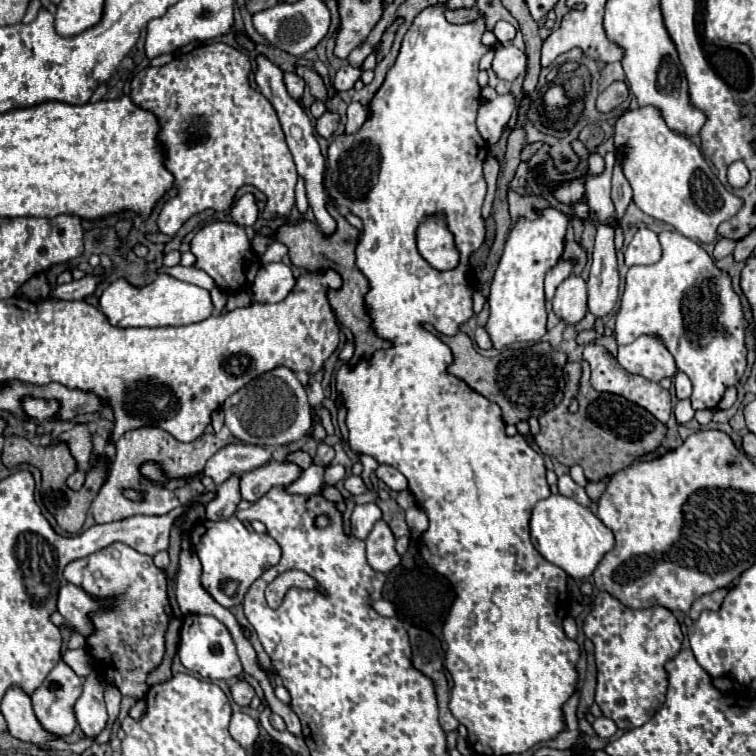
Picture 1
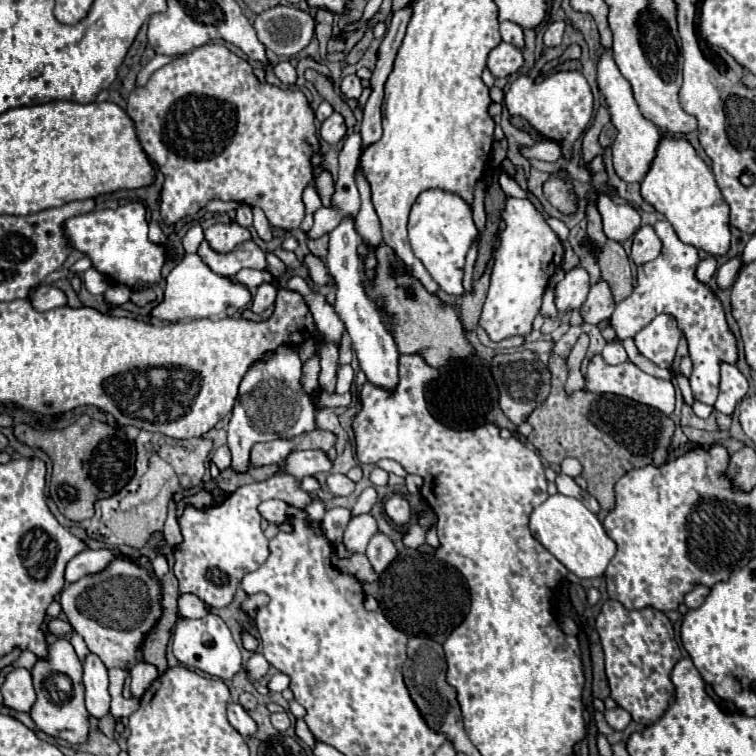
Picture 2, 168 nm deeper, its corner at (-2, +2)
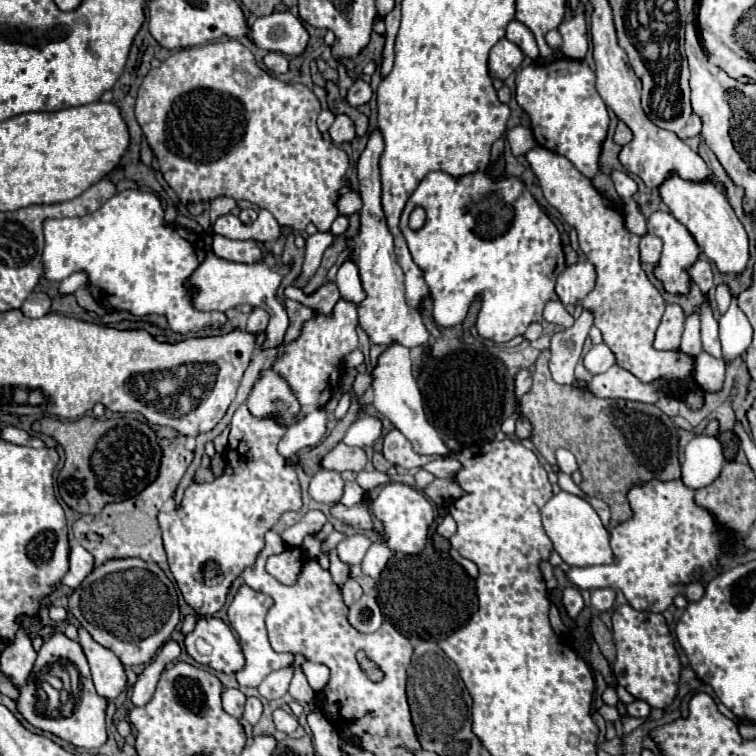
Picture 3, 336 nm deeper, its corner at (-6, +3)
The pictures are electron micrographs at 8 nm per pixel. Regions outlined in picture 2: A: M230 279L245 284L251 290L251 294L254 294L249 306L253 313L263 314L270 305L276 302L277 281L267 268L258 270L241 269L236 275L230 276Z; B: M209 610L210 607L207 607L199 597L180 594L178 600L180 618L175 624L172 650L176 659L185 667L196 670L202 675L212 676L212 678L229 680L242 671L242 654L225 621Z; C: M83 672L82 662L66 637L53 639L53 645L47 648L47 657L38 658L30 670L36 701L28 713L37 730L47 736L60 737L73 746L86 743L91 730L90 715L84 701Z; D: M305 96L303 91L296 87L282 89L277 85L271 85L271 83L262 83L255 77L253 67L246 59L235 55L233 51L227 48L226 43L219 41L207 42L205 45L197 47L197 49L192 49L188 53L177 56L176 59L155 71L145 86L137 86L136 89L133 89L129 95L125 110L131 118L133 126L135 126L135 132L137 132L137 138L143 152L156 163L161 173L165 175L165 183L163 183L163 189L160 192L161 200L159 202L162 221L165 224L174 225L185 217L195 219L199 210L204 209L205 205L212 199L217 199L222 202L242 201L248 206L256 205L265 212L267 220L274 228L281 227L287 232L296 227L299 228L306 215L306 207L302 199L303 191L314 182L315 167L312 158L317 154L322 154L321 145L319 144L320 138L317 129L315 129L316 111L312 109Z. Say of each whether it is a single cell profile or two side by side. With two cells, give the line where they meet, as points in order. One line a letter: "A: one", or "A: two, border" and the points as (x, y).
A: two, border (276, 284), (273, 282), (263, 282), (253, 293)
B: two, border (210, 612), (207, 612), (200, 618), (180, 618)
C: one
D: one

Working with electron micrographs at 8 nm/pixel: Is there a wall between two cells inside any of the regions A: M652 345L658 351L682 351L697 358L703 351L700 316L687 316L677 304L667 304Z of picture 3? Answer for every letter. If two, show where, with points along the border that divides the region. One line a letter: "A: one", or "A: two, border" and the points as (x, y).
A: two, border (686, 315), (683, 322), (679, 350)

